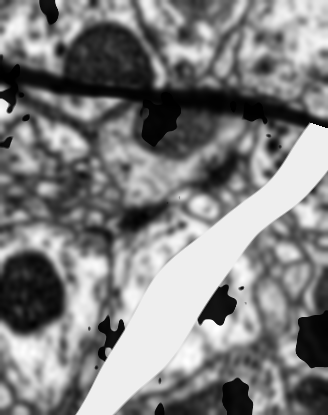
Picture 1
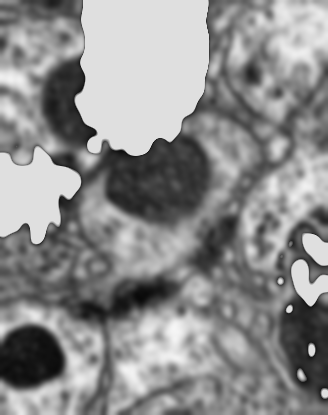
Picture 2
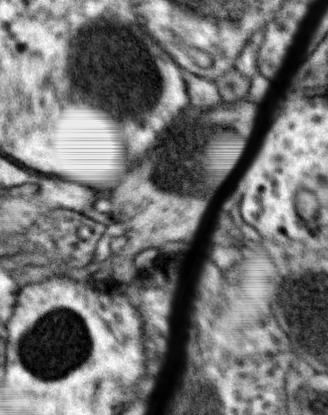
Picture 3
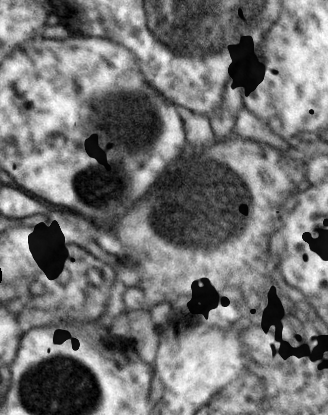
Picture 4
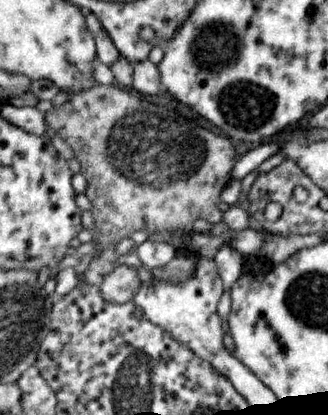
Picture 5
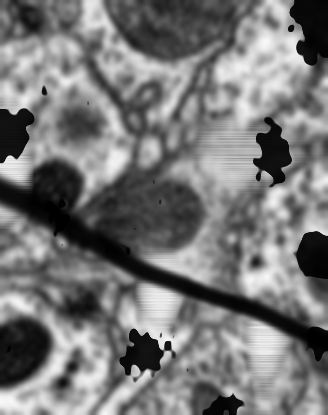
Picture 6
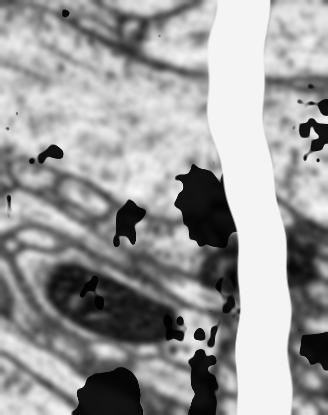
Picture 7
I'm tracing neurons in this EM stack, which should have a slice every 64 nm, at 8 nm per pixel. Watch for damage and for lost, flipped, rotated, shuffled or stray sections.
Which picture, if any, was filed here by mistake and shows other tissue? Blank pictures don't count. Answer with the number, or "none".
7

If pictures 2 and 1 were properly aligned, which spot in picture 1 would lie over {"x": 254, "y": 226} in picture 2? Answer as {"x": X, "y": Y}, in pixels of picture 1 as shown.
{"x": 273, "y": 160}

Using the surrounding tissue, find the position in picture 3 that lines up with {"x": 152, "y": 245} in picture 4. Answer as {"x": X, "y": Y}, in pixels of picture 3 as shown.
{"x": 151, "y": 200}

